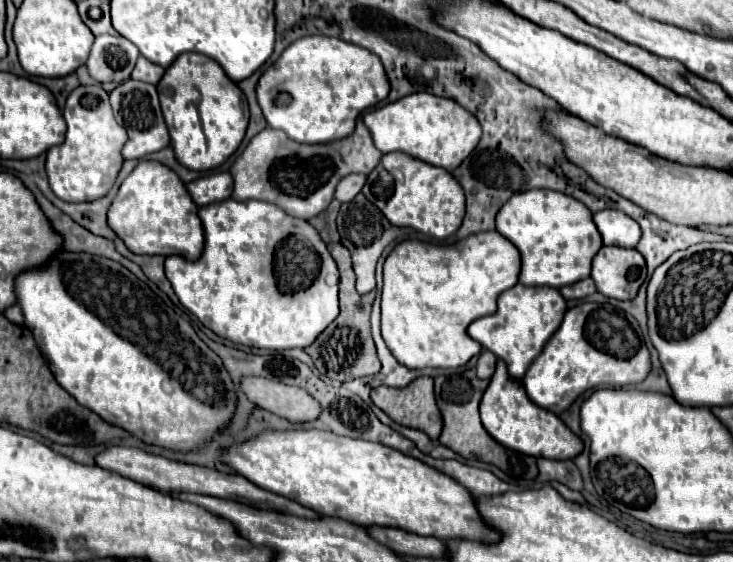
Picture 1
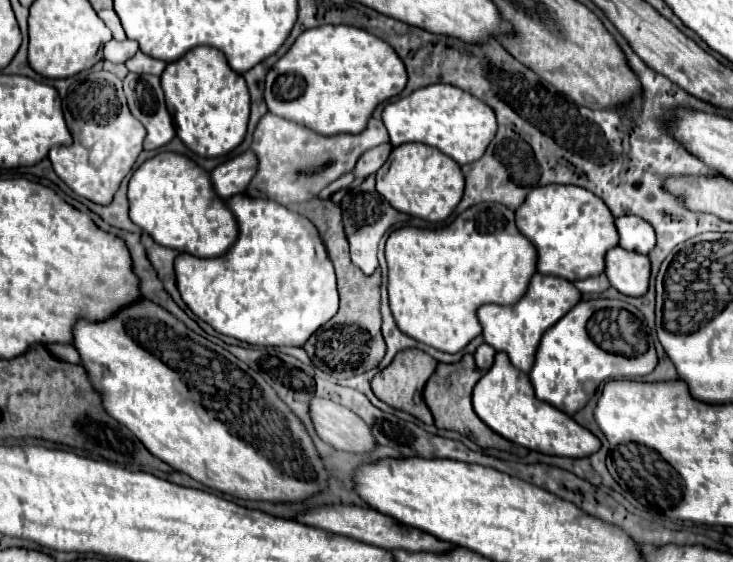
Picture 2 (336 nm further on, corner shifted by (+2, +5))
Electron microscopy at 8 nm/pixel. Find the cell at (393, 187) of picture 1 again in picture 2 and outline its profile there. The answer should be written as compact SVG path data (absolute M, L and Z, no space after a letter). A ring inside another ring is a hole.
M404 143L392 149L388 161L376 173L376 189L394 209L402 213L426 221L444 221L462 199L464 175L460 165L442 151L424 143Z

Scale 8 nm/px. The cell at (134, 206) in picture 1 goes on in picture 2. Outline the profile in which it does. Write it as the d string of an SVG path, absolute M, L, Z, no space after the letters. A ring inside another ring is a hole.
M162 151L144 161L128 183L130 219L164 247L194 257L220 257L238 239L238 223L222 197L216 195L210 173L180 153Z

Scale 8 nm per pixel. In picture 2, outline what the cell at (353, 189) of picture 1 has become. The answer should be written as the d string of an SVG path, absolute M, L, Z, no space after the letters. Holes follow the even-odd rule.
M388 143L388 145L378 145L376 149L366 151L366 153L358 159L358 163L356 163L356 167L354 167L354 175L360 177L360 179L364 179L364 177L376 173L376 171L384 165L384 161L388 159L390 151L392 151L392 145L390 145L390 143Z

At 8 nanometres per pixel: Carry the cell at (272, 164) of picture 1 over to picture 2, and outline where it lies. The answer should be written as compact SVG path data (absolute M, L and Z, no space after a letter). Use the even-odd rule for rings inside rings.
M266 113L254 131L252 151L258 155L258 171L252 183L248 185L246 193L252 197L266 197L280 205L308 201L342 175L342 163L344 163L344 173L352 171L358 157L364 151L382 143L388 143L388 133L382 121L378 119L370 119L368 127L358 135L346 133L346 135L324 137L314 133L312 129L300 127L298 123ZM260 157L264 157L262 165L260 165ZM260 179L262 179L262 191L260 191Z

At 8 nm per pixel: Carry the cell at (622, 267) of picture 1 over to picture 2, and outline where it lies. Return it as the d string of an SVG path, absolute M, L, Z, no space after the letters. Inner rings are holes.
M614 247L606 255L610 285L630 297L642 297L650 285L650 259L646 255Z

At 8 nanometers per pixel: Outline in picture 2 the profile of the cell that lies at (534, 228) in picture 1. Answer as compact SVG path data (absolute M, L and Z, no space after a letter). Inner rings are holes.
M574 185L536 187L516 209L516 225L538 249L538 271L568 281L600 275L606 253L618 245L614 215L606 209L606 203L588 189Z

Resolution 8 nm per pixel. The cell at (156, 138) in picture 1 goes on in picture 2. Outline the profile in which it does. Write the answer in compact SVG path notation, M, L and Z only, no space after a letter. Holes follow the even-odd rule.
M128 73L124 77L124 93L126 93L126 99L128 99L128 105L130 105L130 111L134 113L134 117L146 127L148 135L144 139L144 149L158 149L158 147L164 147L166 143L170 143L176 135L174 131L174 121L166 109L166 103L164 103L164 93L162 93L162 87L160 87L160 77L156 75L138 75L138 73Z

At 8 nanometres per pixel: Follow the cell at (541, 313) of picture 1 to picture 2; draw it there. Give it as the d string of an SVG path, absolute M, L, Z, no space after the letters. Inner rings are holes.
M536 273L532 277L532 283L528 287L528 293L514 305L502 307L502 305L482 305L478 309L478 319L484 329L484 341L492 345L496 351L504 351L516 369L530 373L534 365L534 355L538 349L538 343L546 329L550 329L556 321L560 321L578 301L582 293L574 289L574 285L566 279L554 277L554 275L542 275Z

